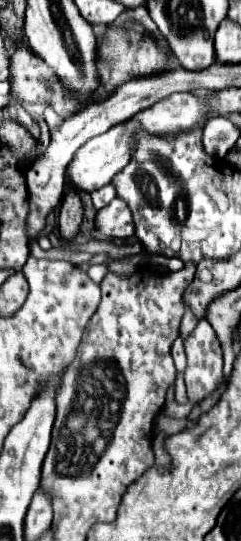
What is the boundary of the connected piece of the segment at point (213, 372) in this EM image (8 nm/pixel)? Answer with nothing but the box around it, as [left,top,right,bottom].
[164,320,224,418]

